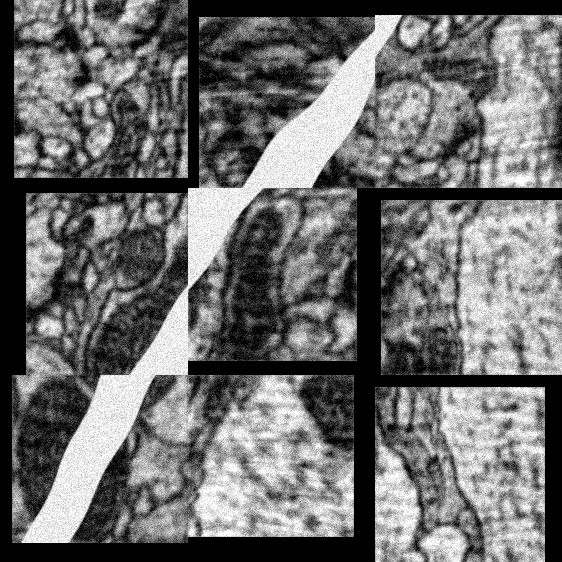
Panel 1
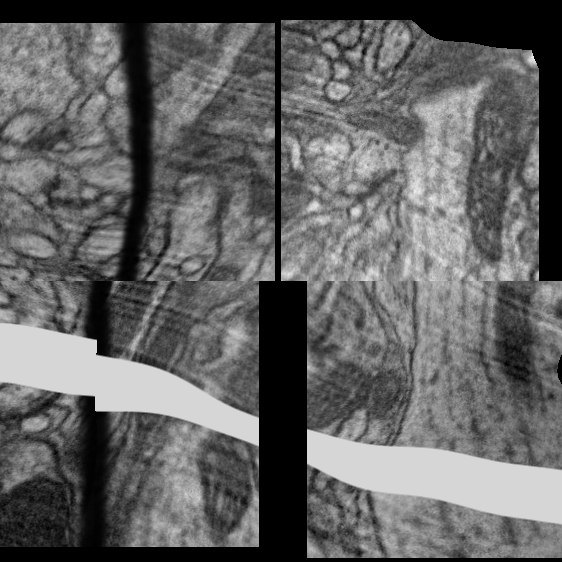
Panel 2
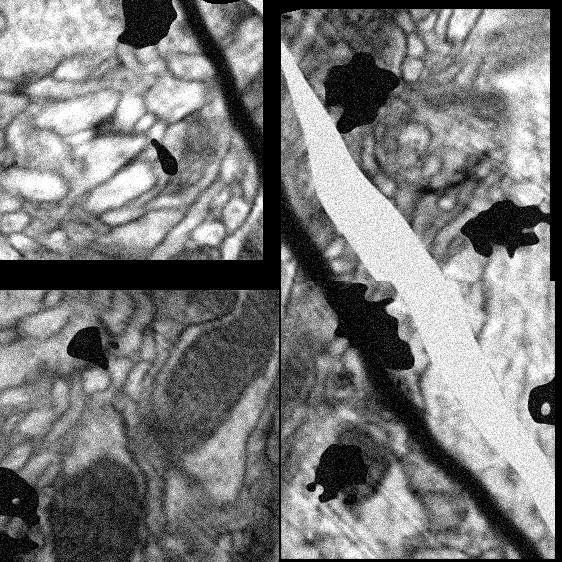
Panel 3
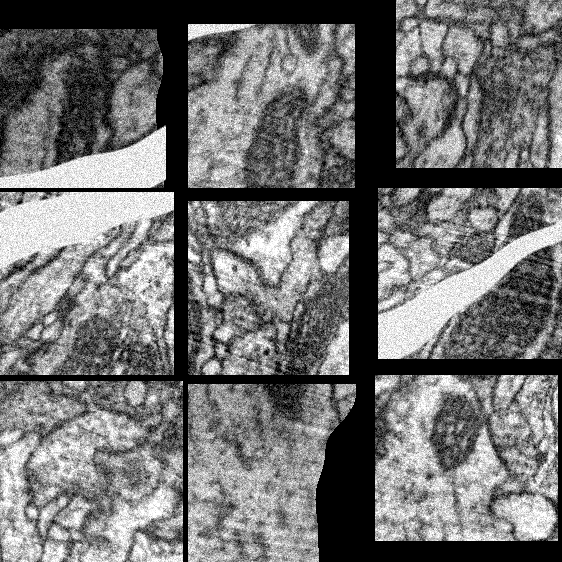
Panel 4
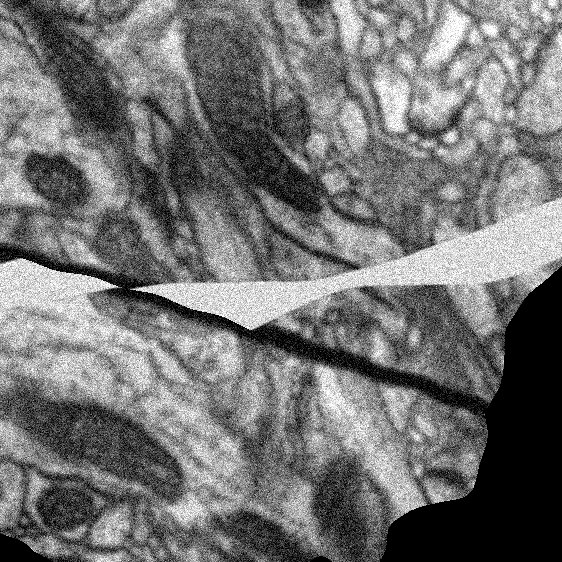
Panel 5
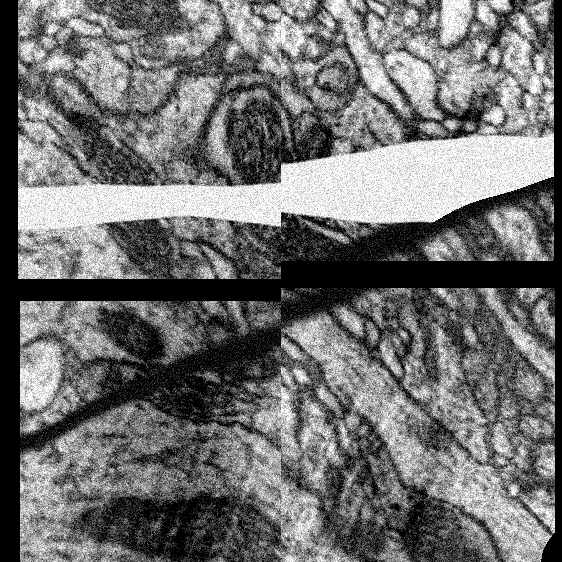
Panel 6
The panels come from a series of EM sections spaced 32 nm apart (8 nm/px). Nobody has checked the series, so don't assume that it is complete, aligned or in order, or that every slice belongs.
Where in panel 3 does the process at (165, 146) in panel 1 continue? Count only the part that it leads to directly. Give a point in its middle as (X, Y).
(251, 181)

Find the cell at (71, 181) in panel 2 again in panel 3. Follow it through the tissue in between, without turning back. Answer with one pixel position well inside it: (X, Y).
(128, 113)

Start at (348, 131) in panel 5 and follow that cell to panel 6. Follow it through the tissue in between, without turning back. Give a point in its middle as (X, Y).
(388, 130)

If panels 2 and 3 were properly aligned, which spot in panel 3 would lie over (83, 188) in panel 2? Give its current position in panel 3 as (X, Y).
(141, 117)

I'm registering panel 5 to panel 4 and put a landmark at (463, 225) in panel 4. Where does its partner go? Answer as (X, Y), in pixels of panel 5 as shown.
(323, 125)

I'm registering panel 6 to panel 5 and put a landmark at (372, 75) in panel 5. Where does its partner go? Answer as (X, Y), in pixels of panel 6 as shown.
(389, 67)

